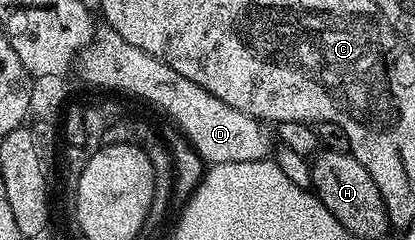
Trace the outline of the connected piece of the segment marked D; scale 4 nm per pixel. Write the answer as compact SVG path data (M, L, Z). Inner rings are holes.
M102 28L95 33L80 55L76 74L77 70L90 86L119 90L122 94L131 94L134 98L143 98L159 106L178 125L180 133L193 144L203 163L219 166L233 162L260 162L271 157L272 130L267 123L224 104L224 100L216 100L212 92L188 80L188 76L180 76L176 68L144 52L144 48L128 44L128 40L124 40L124 36L115 30Z

